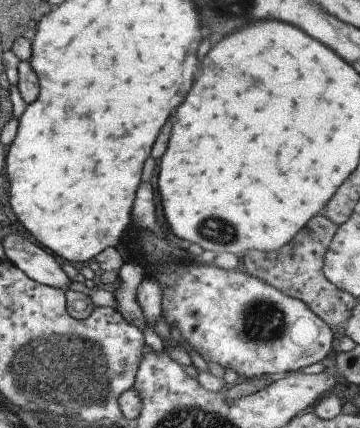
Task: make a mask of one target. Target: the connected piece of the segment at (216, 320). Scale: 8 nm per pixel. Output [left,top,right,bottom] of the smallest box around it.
[121,182,331,379]

